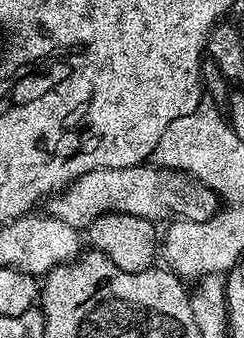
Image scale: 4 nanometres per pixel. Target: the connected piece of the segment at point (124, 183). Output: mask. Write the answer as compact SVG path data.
M145 164L89 171L74 180L65 191L55 193L47 206L49 215L82 230L108 212L128 213L155 222L161 222L164 218L181 218L198 223L214 216L218 209L218 197L210 188L196 185L185 173Z

